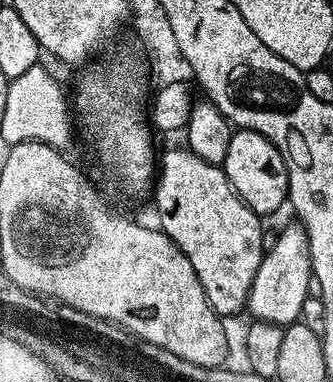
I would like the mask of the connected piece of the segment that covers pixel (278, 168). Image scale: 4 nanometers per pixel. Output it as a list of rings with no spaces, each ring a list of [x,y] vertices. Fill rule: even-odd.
[[[234,130],[231,145],[227,145],[227,157],[223,166],[225,176],[237,190],[237,195],[258,217],[266,217],[265,215],[279,210],[281,206],[286,206],[289,197],[287,165],[279,149],[258,131]]]

